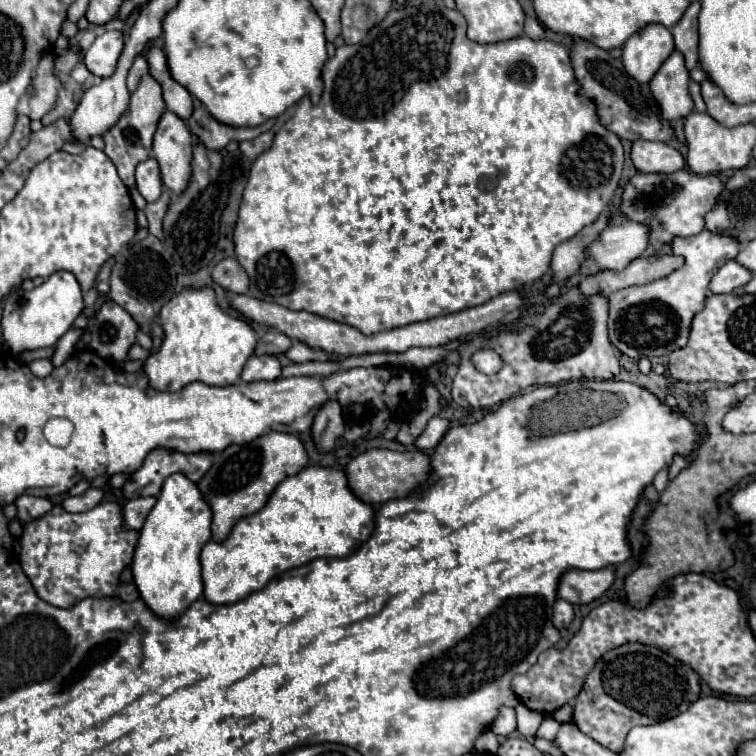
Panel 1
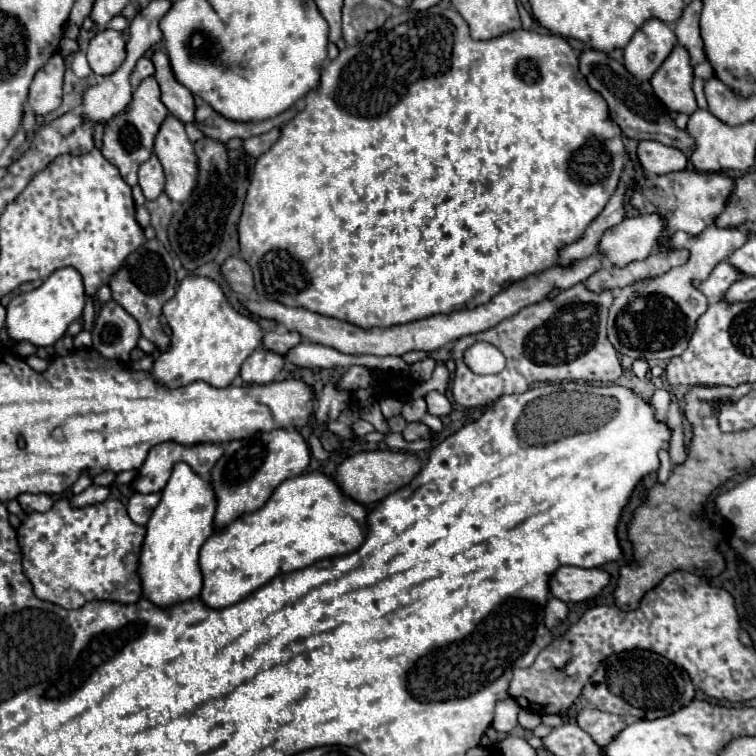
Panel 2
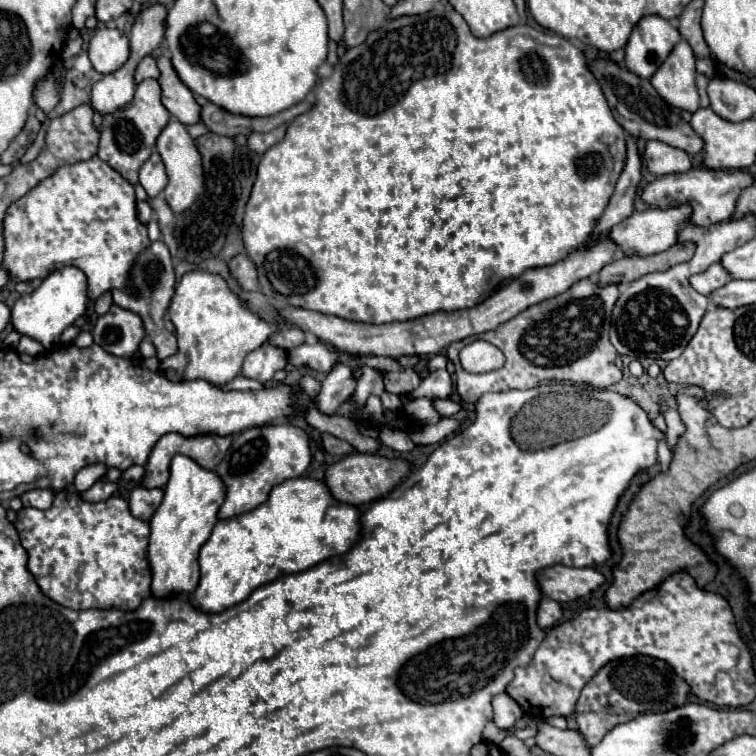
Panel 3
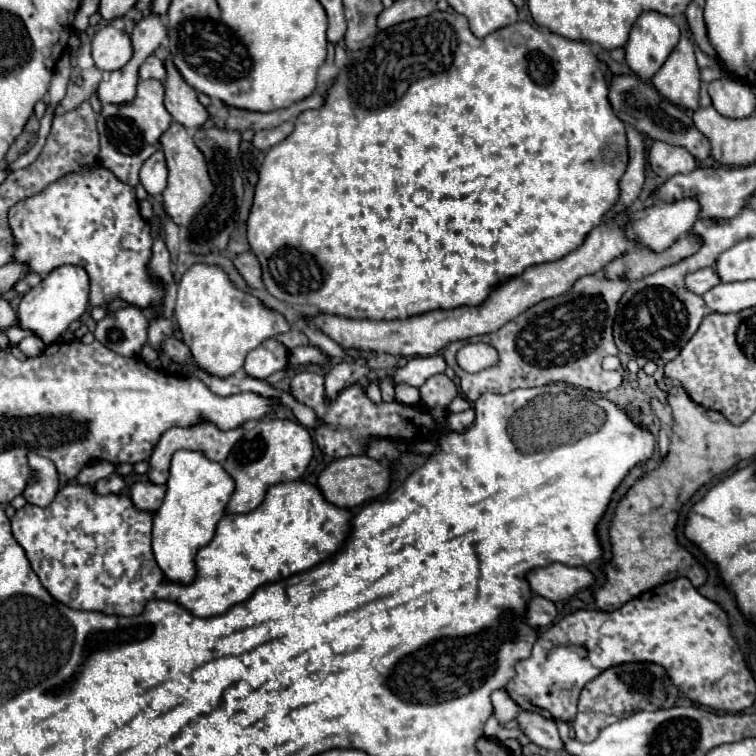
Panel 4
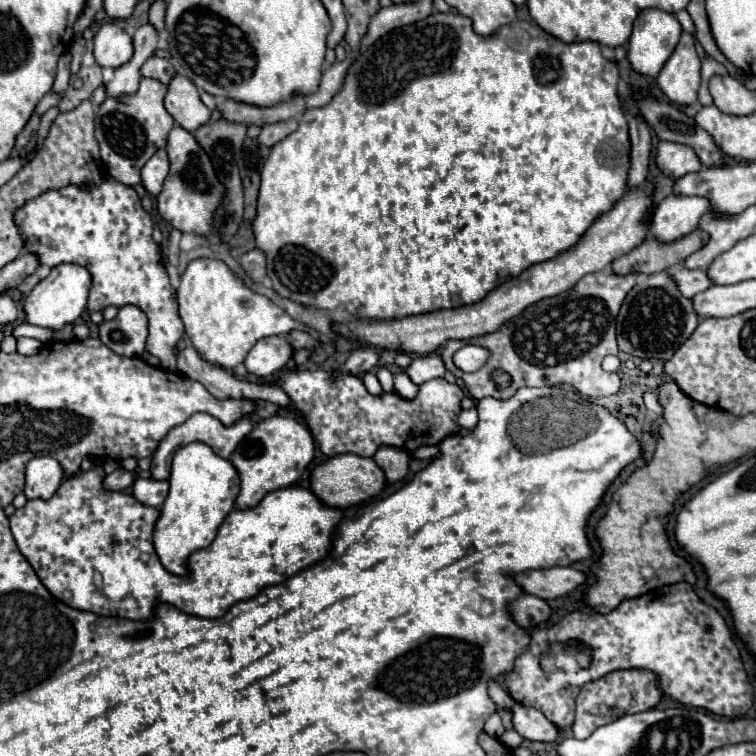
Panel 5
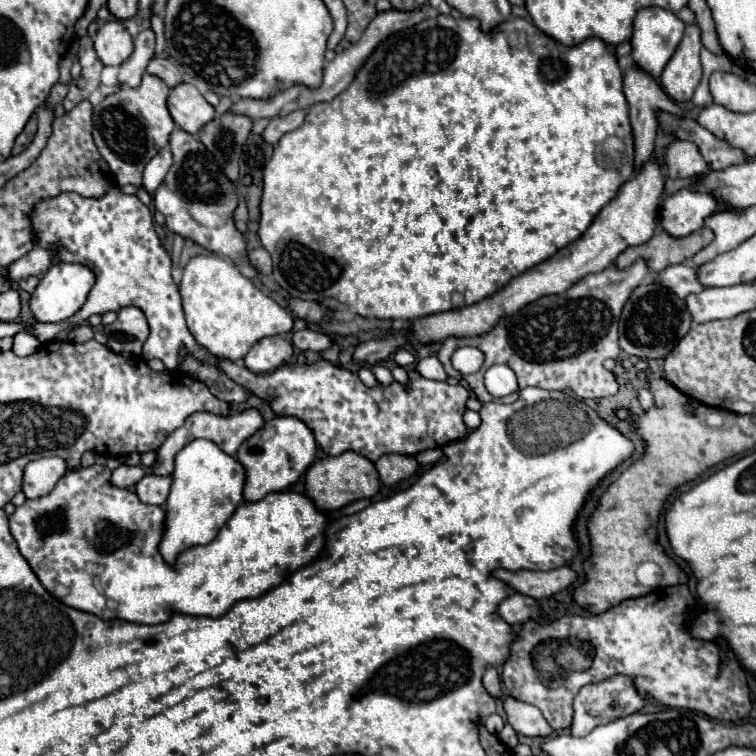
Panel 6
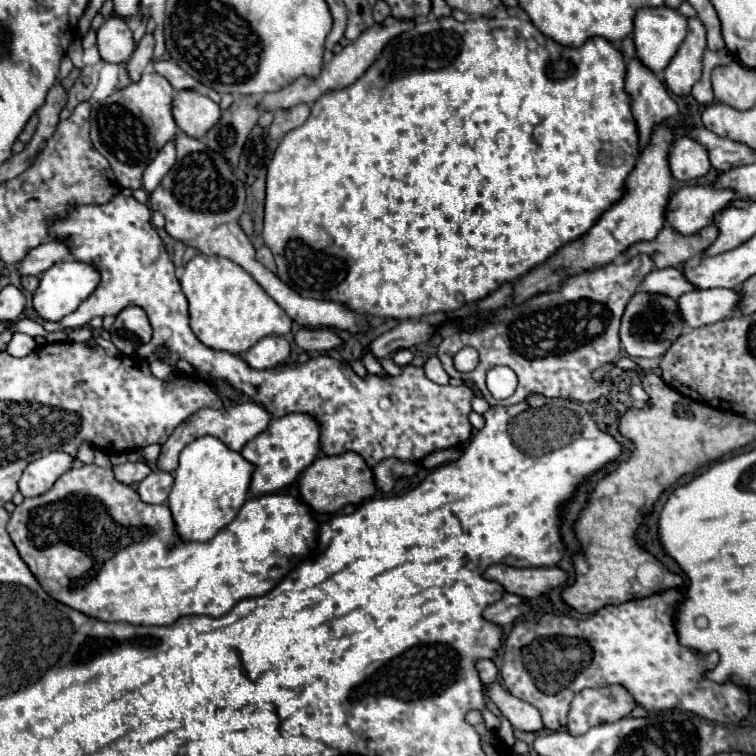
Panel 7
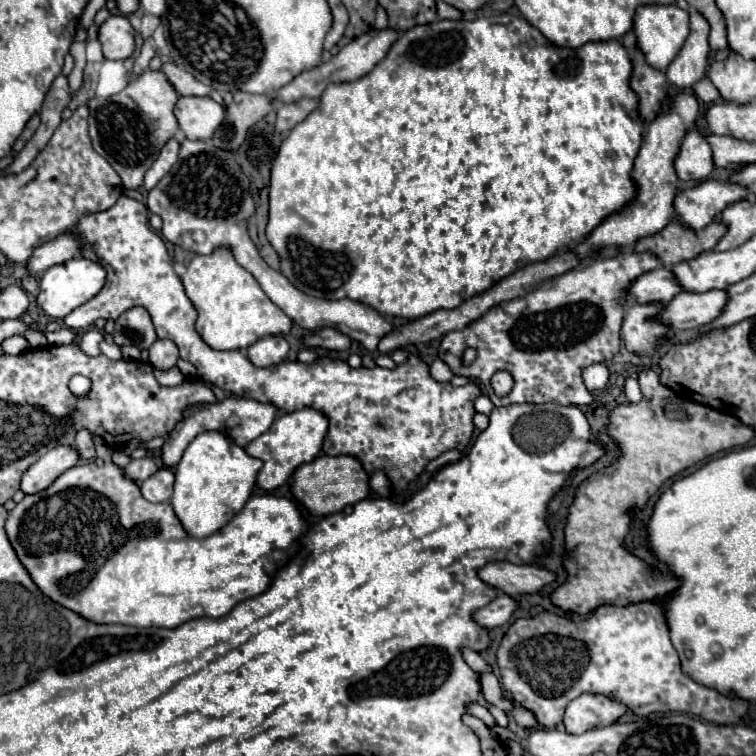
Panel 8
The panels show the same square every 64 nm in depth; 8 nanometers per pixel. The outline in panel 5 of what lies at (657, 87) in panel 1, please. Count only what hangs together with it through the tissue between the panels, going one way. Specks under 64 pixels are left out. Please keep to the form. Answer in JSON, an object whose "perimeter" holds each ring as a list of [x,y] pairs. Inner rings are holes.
{"perimeter":[[[682,32],[674,54],[658,74],[660,90],[674,104],[694,104],[700,86],[700,58],[692,32]]]}

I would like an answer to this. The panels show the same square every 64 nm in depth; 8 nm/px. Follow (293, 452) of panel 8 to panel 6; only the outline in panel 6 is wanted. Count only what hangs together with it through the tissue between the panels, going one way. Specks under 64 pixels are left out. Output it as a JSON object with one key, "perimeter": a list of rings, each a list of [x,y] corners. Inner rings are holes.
{"perimeter":[[[274,416],[254,436],[250,436],[246,442],[242,442],[242,446],[236,454],[236,458],[246,468],[244,498],[250,502],[256,502],[256,500],[262,500],[270,492],[286,490],[314,462],[316,450],[318,450],[318,446],[316,446],[314,434],[300,418]]]}

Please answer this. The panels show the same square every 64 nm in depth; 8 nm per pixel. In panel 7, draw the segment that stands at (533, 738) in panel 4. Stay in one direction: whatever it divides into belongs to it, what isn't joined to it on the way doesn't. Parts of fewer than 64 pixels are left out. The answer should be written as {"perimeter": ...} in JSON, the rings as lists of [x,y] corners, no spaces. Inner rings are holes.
{"perimeter":[[[492,682],[486,686],[486,696],[498,706],[498,710],[510,720],[510,724],[524,732],[538,732],[542,730],[540,712],[524,700],[518,700],[510,692],[506,692],[500,682]]]}

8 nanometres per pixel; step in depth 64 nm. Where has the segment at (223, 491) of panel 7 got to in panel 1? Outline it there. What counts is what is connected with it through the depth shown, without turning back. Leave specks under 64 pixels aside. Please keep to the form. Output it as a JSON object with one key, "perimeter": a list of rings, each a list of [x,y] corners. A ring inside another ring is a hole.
{"perimeter":[[[182,472],[166,478],[162,492],[158,496],[158,502],[150,510],[150,514],[140,530],[140,540],[138,540],[138,546],[134,552],[134,562],[132,562],[132,574],[134,574],[134,582],[138,586],[140,598],[160,618],[176,618],[178,614],[182,614],[188,608],[188,604],[192,604],[194,600],[198,600],[202,596],[200,550],[212,538],[210,524],[212,524],[212,510],[210,510],[208,502],[204,500],[204,496],[200,496],[198,484],[188,480]]]}

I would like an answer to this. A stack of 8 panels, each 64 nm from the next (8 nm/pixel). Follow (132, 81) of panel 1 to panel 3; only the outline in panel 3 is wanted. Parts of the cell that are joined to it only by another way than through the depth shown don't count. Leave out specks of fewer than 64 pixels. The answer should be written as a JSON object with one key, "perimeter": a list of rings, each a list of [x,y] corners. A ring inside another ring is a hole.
{"perimeter":[[[146,56],[146,58],[138,64],[136,74],[134,74],[136,84],[138,84],[138,82],[142,82],[142,80],[146,80],[146,78],[160,78],[160,70],[158,70],[156,60],[154,60],[152,56]]]}

